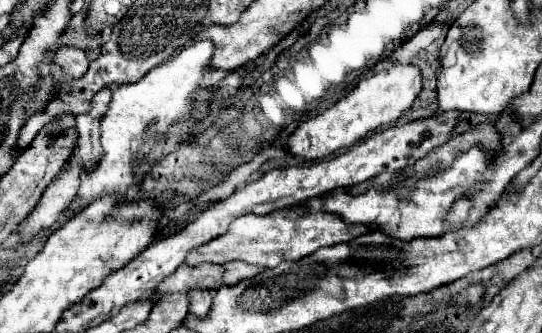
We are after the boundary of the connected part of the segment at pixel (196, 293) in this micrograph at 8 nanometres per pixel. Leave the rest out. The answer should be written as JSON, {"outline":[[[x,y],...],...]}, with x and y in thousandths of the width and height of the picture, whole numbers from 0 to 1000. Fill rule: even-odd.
{"outline":[[[356,868],[352,880],[345,880],[349,892],[349,934],[363,952],[378,952],[389,928],[389,880],[382,880],[378,868]]]}

